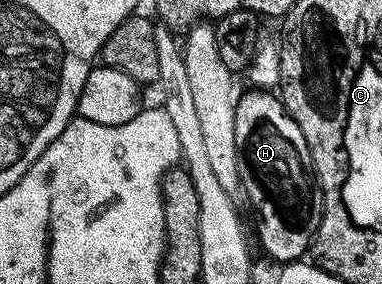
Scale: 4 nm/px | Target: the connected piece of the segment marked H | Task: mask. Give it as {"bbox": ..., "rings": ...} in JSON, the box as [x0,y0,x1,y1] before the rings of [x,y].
{"bbox":[235,89,321,265],"rings":[[[249,89],[237,100],[235,149],[239,153],[244,198],[249,198],[258,215],[253,223],[258,245],[277,265],[300,260],[304,256],[301,254],[312,248],[321,224],[321,189],[303,129],[295,125],[276,94],[265,89]]]}

